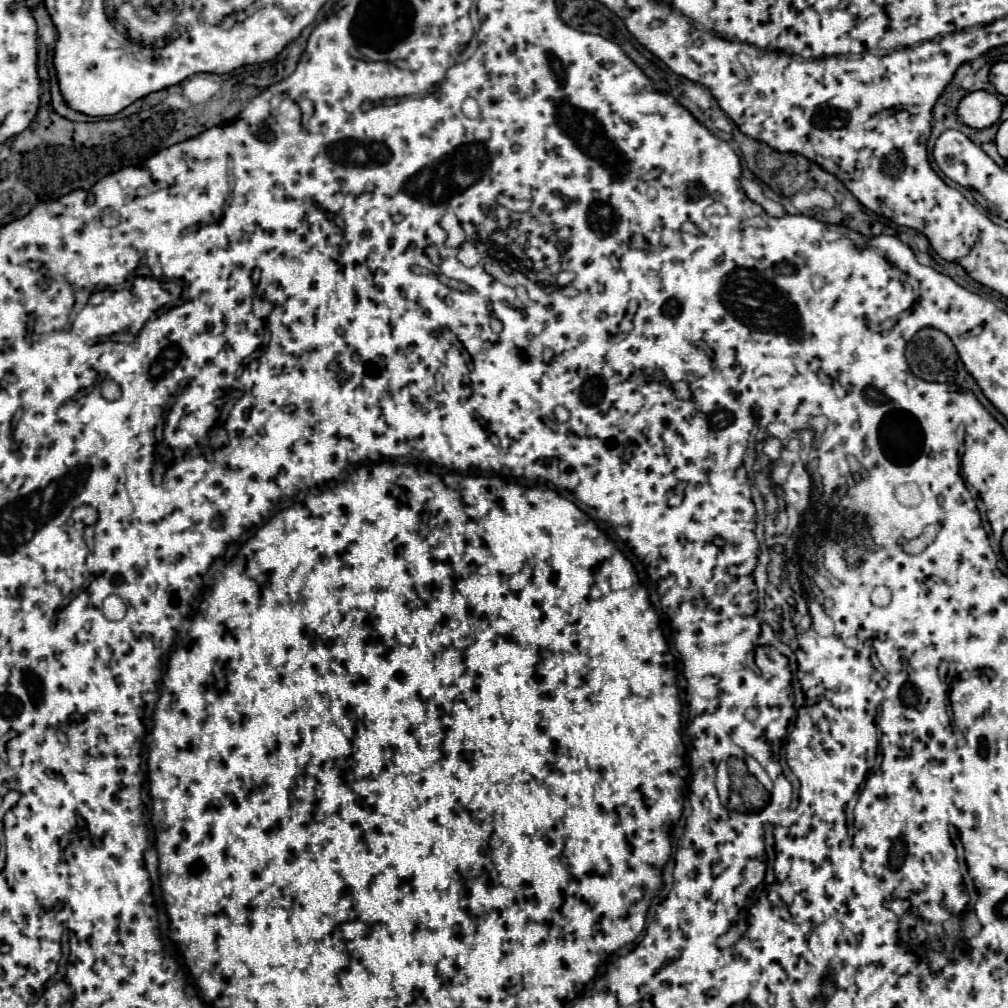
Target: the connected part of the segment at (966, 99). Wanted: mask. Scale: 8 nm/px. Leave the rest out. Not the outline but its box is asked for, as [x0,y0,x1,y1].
[958,91,1002,129]

